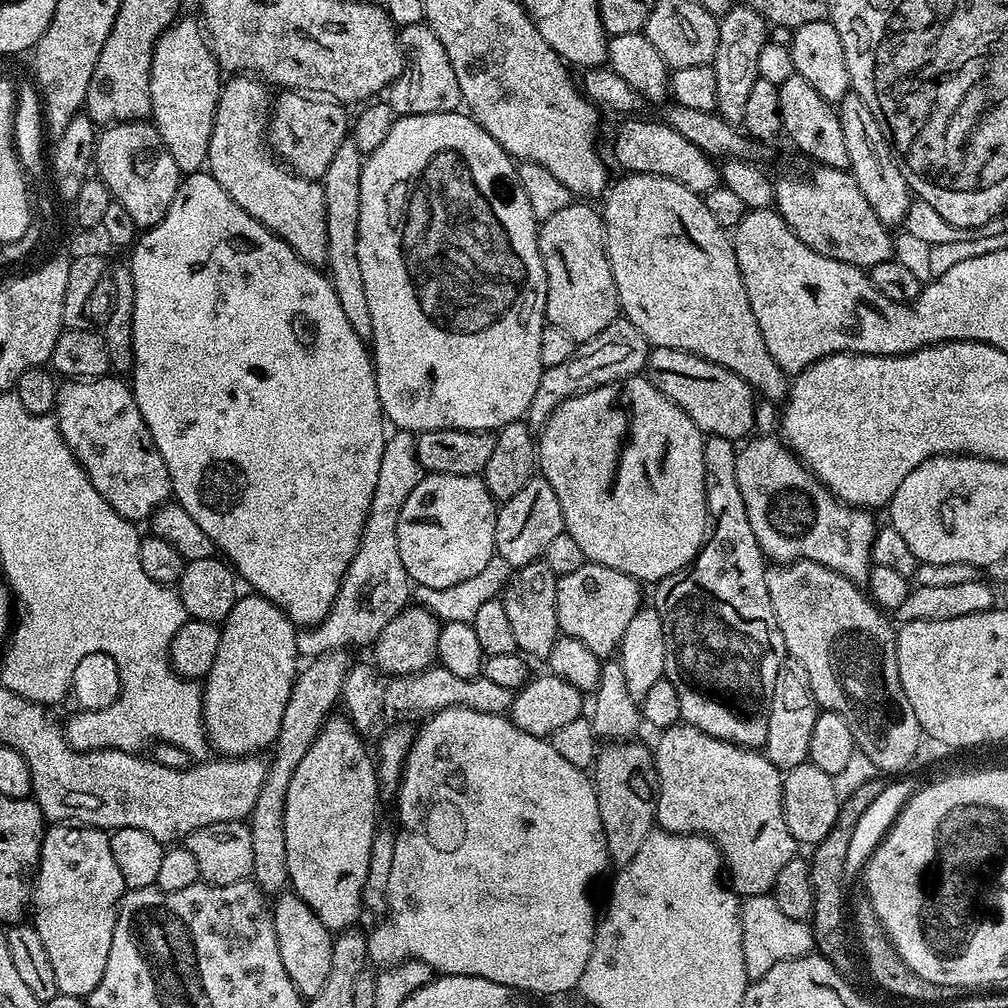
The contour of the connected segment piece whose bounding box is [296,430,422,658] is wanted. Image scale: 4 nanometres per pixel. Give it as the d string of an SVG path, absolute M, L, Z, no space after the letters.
M393 431L384 444L378 468L378 483L364 524L363 538L354 558L348 564L346 574L340 580L335 601L322 623L301 629L297 633L296 645L301 657L311 658L326 650L349 647L352 644L373 643L385 624L407 607L412 596L412 583L398 551L398 516L421 475L415 435Z

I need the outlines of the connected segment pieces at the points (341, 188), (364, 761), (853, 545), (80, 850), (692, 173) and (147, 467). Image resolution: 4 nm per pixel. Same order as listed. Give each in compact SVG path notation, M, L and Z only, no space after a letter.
M345 138L334 158L330 158L330 166L326 166L326 174L322 178L324 197L326 198L326 250L328 263L326 275L334 286L334 294L338 294L338 303L346 313L350 326L354 326L354 334L368 342L372 339L370 326L370 305L366 303L366 290L362 286L362 269L358 267L358 206L360 205L360 179L364 156L352 139Z
M329 715L328 719L324 721L310 750L306 750L306 758L302 758L302 762L298 762L298 766L294 770L294 778L290 778L290 790L286 790L286 866L288 867L288 882L291 891L295 892L298 898L302 898L302 902L306 902L306 906L310 906L310 910L314 910L314 914L318 914L322 926L326 926L329 930L347 930L357 923L356 919L360 916L360 904L365 903L364 887L366 886L366 874L370 870L370 850L378 831L378 823L376 824L378 785L376 765L373 757L368 757L368 752L364 749L363 742L360 741L363 740L361 733L356 731L356 727L352 725L352 721L348 719L347 715L336 715Z
M760 434L757 440L749 439L736 453L736 477L738 490L742 490L742 502L746 502L746 518L750 518L750 530L758 538L758 546L769 561L793 564L796 560L813 560L830 570L842 574L850 582L864 586L872 569L872 545L876 543L878 521L866 508L844 504L817 476L805 466L803 460L772 434Z
M56 822L40 842L40 864L30 901L34 923L54 966L56 991L61 996L86 998L102 982L116 913L126 891L122 870L110 851L109 833L102 828Z
M640 118L625 119L628 121L617 130L612 140L612 156L624 167L625 173L649 172L652 176L665 176L701 194L721 183L717 161L694 146L694 142L682 138L682 134L678 134L678 130L671 128L667 122L636 119Z
M115 375L97 376L95 380L68 380L59 385L54 415L66 446L83 466L94 490L102 494L106 502L119 516L133 522L147 521L152 513L169 503L172 496L172 479L166 470L166 462L142 418L132 396L131 387Z

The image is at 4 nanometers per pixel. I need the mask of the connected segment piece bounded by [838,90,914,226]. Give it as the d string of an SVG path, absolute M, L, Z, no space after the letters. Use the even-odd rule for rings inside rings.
M849 90L838 101L838 111L842 122L842 138L846 138L848 168L856 180L858 190L866 194L866 202L870 202L874 214L878 214L884 224L903 225L914 197L906 178L902 178L902 170L898 170L898 162L892 156L884 129L878 126L874 114L870 114L870 106L866 106L866 102L862 102L860 95L854 91Z

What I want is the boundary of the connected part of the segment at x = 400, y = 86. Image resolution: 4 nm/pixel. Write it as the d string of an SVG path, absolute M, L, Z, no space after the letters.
M421 22L401 29L398 35L400 47L405 54L406 69L386 90L386 102L391 106L393 113L401 117L457 111L464 104L462 89L458 87L454 66L450 66L450 54L446 54L446 46L438 42L438 34L434 34L427 22Z

